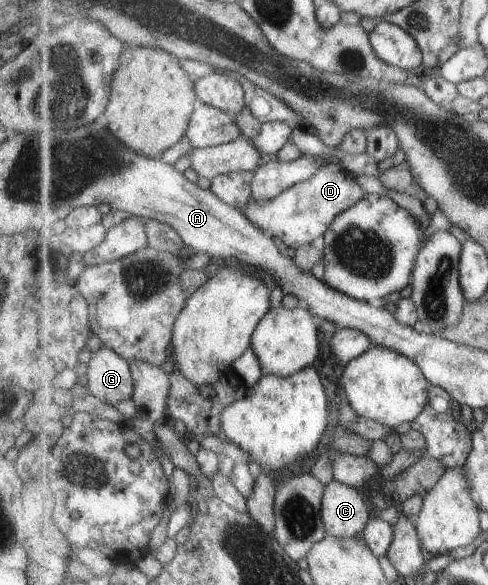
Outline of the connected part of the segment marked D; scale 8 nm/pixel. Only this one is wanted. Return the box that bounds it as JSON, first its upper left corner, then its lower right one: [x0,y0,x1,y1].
[243,162,369,250]

